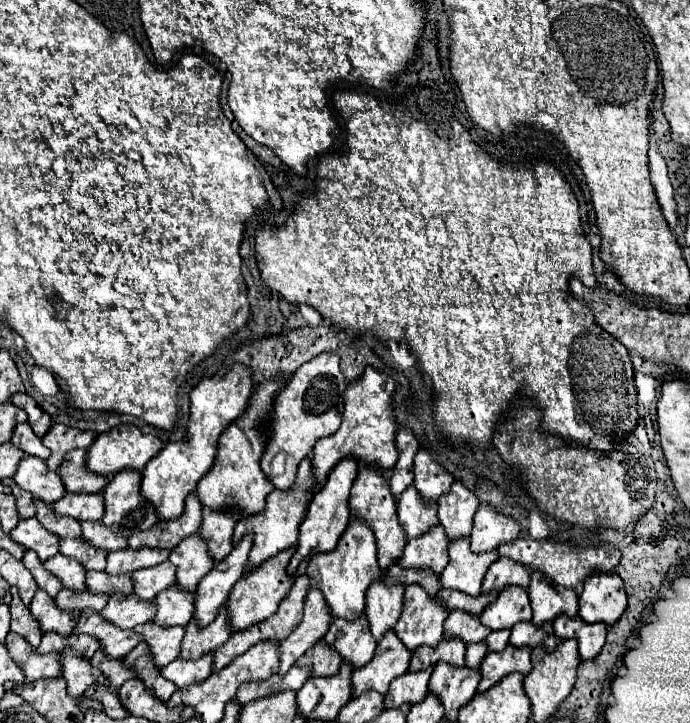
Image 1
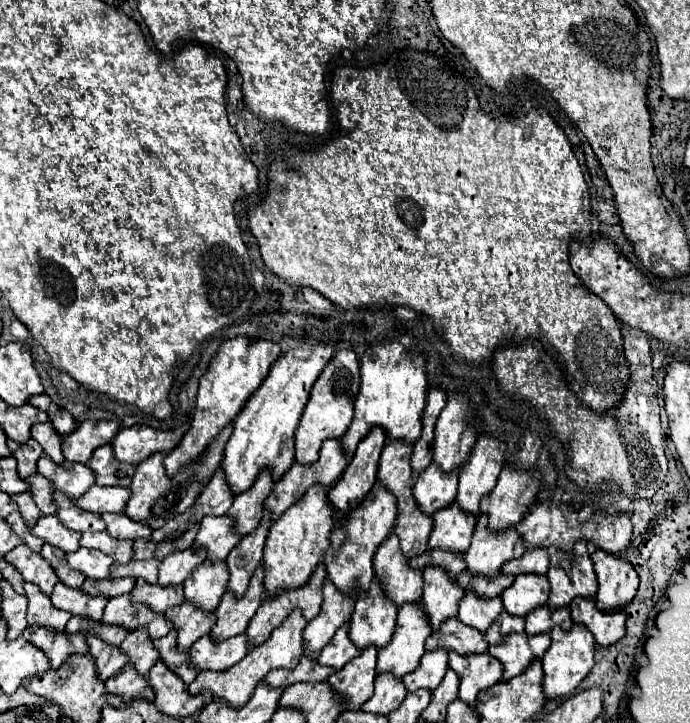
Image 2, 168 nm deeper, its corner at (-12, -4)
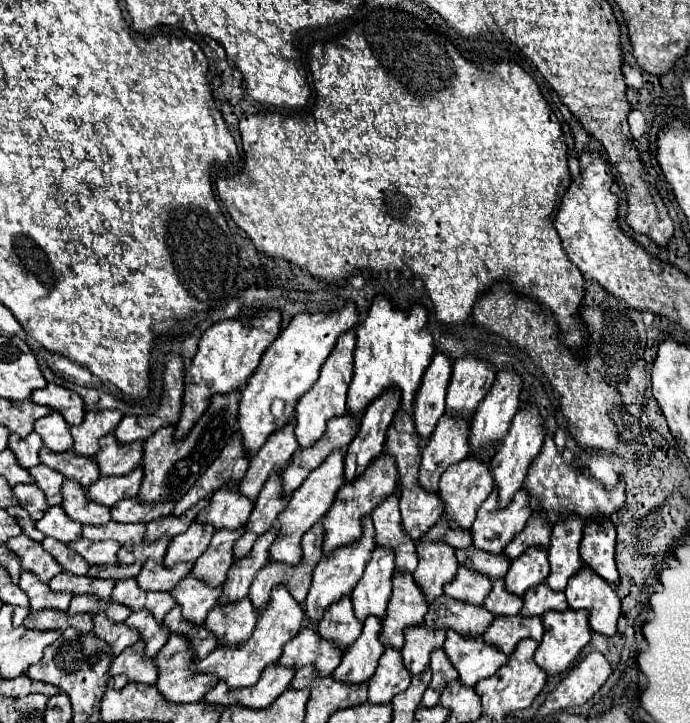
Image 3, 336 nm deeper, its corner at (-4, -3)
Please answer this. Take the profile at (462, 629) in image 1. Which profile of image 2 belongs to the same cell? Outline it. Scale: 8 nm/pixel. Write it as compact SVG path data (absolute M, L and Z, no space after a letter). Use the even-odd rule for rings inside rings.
M466 592L466 596L460 602L458 620L480 632L486 632L496 622L496 618L500 616L502 610L504 608L502 608L500 598L482 600L482 598L476 598L472 592Z

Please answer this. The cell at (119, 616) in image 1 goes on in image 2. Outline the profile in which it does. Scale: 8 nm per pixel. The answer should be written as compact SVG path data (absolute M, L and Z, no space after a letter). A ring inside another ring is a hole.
M138 580L134 590L130 592L130 598L134 604L146 604L156 614L164 614L168 608L174 608L176 604L184 602L182 584L180 586L166 586L160 588L158 584L146 584L144 580Z

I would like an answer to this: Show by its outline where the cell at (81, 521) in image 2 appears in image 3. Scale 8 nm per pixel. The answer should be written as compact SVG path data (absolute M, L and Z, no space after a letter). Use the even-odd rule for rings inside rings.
M66 479L62 485L62 493L64 493L62 507L70 519L86 523L86 525L104 525L112 519L110 507L104 507L100 503L92 503L86 497L86 489L80 487L80 483Z

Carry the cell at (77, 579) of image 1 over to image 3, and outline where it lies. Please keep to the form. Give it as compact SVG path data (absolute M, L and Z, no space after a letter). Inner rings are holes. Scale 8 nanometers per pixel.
M76 539L68 543L68 547L80 553L90 565L116 563L116 553L120 549L120 545L112 541L88 541L88 539Z

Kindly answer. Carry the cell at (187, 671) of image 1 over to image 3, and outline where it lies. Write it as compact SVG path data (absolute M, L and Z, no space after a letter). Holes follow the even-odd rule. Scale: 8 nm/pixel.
M244 597L242 603L228 603L228 607L214 607L208 613L204 625L220 639L220 645L224 643L224 637L226 637L228 645L240 645L240 643L248 641L248 637L252 635L256 621L258 621L258 609L252 605L250 597Z

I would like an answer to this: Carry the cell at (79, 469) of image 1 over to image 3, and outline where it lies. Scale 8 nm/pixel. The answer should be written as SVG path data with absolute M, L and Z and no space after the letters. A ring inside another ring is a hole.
M108 433L100 439L100 451L94 459L102 475L128 475L128 471L140 465L142 451L144 443L130 443L128 447L120 447L114 435Z

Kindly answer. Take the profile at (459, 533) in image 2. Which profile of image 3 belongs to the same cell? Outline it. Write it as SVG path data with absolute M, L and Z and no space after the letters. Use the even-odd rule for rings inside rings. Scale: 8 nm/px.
M466 457L444 471L438 495L444 501L444 513L450 515L450 519L462 529L470 529L478 507L492 493L492 489L494 483L488 463Z

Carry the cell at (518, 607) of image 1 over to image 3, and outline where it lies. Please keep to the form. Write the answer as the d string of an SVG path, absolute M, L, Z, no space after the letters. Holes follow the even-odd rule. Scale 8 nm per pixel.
M528 547L524 555L510 563L506 573L506 589L524 595L524 591L532 585L542 583L548 577L548 553L544 547Z

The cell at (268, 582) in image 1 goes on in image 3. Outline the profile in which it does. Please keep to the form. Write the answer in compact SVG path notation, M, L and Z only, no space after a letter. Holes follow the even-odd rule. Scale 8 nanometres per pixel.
M332 451L332 455L328 455L326 463L316 467L316 471L312 471L308 475L308 479L292 493L292 497L288 501L288 507L278 515L280 533L278 533L276 541L270 547L270 559L272 561L280 561L280 563L286 563L286 565L300 563L300 541L302 541L302 535L314 523L322 521L322 517L332 507L336 491L342 485L344 485L344 451Z

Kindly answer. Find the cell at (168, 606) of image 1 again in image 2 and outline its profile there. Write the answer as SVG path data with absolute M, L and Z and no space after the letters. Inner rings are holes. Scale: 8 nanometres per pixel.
M202 562L184 584L184 602L194 604L202 612L214 612L226 592L228 570L224 562Z

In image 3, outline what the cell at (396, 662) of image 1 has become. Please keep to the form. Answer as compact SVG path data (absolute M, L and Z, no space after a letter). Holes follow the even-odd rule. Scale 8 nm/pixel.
M394 571L392 583L394 583L394 589L384 617L380 641L384 645L402 649L404 629L412 625L420 625L424 621L428 603L424 603L424 595L420 595L420 587L416 587L412 573L400 575L400 571Z

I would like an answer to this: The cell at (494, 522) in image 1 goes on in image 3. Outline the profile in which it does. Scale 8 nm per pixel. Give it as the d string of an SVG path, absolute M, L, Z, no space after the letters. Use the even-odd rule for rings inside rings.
M536 405L522 407L514 415L512 427L508 429L508 435L504 435L504 439L500 439L500 447L496 447L496 455L492 457L492 463L490 463L494 483L496 483L498 491L500 491L500 507L506 507L512 501L514 493L524 485L530 463L542 449L544 435L546 435L546 431L542 427L542 417L540 417L540 411L538 411Z

